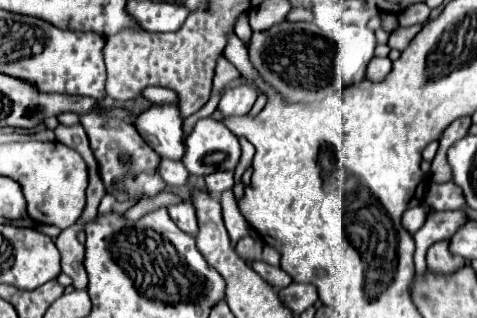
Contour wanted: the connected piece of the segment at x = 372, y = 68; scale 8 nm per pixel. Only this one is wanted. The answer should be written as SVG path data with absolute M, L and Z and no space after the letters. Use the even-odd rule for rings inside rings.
M372 58L366 68L366 78L380 82L390 72L390 68L392 68L392 62L388 58Z

